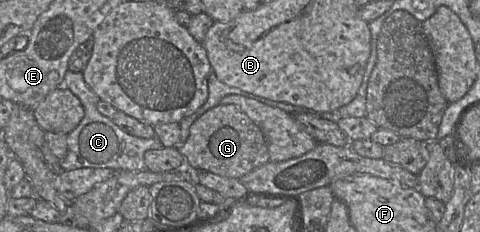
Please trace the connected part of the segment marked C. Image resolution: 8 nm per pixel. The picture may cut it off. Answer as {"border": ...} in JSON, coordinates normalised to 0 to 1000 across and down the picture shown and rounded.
{"border":[[[142,302],[131,341],[131,371],[167,427],[175,461],[175,504],[165,539],[140,578],[140,664],[125,694],[129,737],[148,737],[163,724],[227,724],[240,737],[273,741],[306,737],[300,664],[308,647],[340,638],[333,603],[325,586],[300,599],[271,582],[231,513],[213,496],[202,470],[208,422],[177,358],[171,310]]]}

